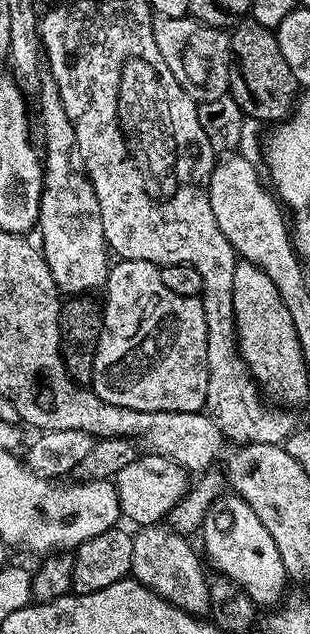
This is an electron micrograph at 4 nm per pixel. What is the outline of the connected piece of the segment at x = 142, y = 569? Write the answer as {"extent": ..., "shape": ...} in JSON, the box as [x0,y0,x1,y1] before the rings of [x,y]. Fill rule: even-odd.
{"extent":[130,523,212,615],"shape":[[[166,523],[143,525],[137,532],[133,534],[130,577],[141,585],[148,586],[156,595],[160,595],[178,609],[183,609],[185,613],[206,615],[210,605],[212,609],[212,598],[208,572],[206,573],[198,559],[199,550],[194,550],[185,536],[175,532]]]}

